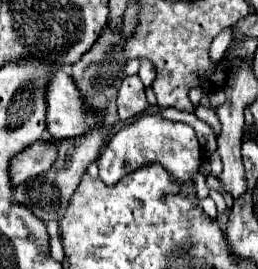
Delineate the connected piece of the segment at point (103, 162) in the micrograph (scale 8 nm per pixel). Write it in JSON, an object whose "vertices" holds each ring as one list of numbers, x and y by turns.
{"vertices":[[141,114,139,120,123,126,121,130,115,132,115,136,103,148,103,152,97,160,97,166,99,166,99,176,107,186,113,186,123,176,131,174,147,164,161,164,169,172,169,176,175,184,185,186,185,184,193,182,193,174,197,174,201,162,203,162,201,144,197,140,195,130,189,124,171,122,171,120,161,118,159,114]]}

